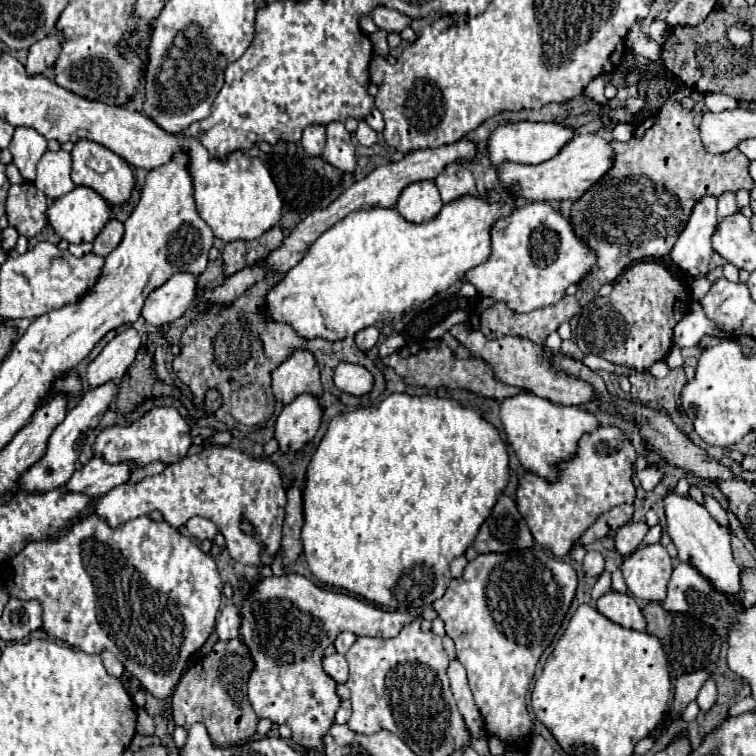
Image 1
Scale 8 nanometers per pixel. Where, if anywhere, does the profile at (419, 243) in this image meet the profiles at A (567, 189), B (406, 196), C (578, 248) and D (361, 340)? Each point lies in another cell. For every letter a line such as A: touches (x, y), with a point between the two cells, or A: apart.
A: touches (511, 187)
B: touches (413, 221)
C: touches (490, 239)
D: touches (366, 327)

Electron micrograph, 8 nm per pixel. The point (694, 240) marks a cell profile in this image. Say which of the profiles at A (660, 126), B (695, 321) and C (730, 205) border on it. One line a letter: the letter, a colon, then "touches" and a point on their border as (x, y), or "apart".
A: touches (688, 218)
B: apart
C: touches (717, 209)

